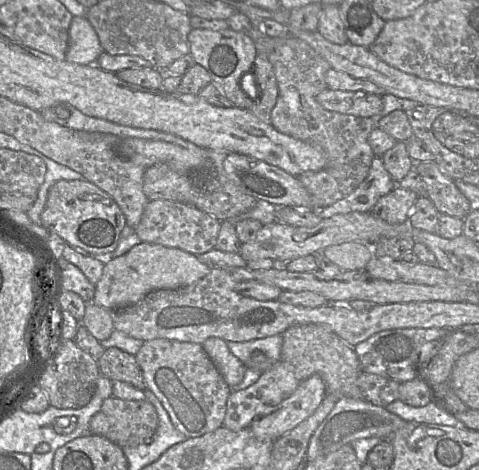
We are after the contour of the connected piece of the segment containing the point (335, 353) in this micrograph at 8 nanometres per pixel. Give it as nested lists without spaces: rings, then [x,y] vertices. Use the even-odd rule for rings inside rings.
[[[297,324],[283,334],[281,359],[293,367],[299,382],[310,376],[319,375],[326,386],[326,393],[341,397],[363,399],[357,379],[362,371],[354,347],[344,342],[328,326],[322,324]]]

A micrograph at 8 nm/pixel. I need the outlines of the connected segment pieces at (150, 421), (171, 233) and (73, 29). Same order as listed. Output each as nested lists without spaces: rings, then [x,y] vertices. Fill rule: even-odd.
[[[111,396],[104,400],[101,410],[110,420],[110,429],[105,436],[120,447],[134,447],[140,444],[149,444],[158,428],[159,420],[155,407],[145,400],[123,400]]]
[[[159,199],[149,200],[135,233],[143,242],[179,248],[198,256],[215,248],[220,227],[220,220],[190,204]]]
[[[74,16],[69,28],[66,60],[79,65],[94,65],[102,52],[99,38],[89,21]]]

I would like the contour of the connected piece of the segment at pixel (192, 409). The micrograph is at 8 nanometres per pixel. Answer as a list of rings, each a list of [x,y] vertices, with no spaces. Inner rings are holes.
[[[157,338],[145,341],[135,357],[146,387],[161,402],[178,431],[193,438],[224,426],[226,404],[232,388],[201,344]]]

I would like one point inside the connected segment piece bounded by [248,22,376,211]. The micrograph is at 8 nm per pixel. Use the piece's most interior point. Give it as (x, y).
(300, 72)

